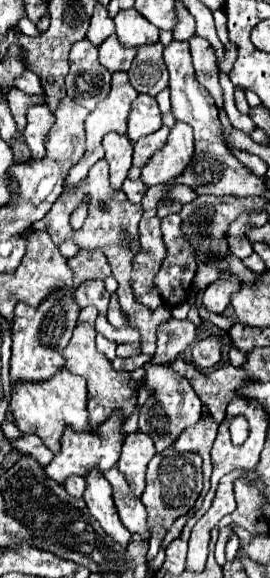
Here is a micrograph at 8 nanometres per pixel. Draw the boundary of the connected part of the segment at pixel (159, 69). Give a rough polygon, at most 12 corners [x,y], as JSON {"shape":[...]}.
{"shape":[[160,42],[136,48],[128,78],[140,94],[168,86]]}

